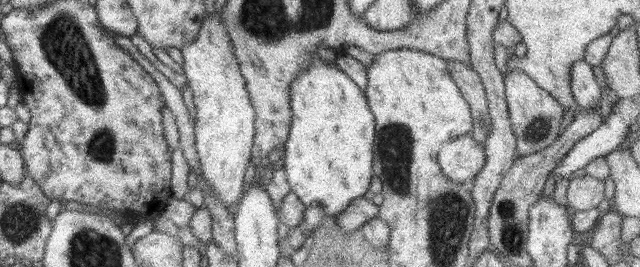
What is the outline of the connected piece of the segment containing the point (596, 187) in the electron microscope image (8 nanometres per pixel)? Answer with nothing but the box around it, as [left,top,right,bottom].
[567,174,604,211]

